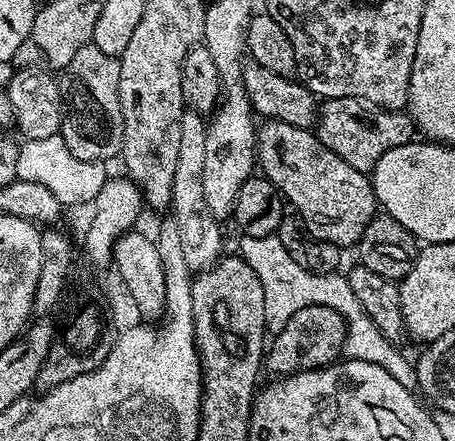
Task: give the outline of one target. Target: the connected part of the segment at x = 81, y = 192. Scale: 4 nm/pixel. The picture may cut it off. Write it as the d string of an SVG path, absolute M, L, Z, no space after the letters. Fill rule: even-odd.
M61 134L44 137L43 139L25 140L19 146L18 160L16 161L16 173L19 179L36 181L36 185L44 185L44 189L48 189L48 193L52 193L52 197L56 197L59 203L67 208L74 207L77 203L93 204L94 199L100 193L100 189L104 189L106 184L108 178L106 169L108 169L106 163L80 161L80 157L72 157L72 153L68 153L68 145L64 145Z

